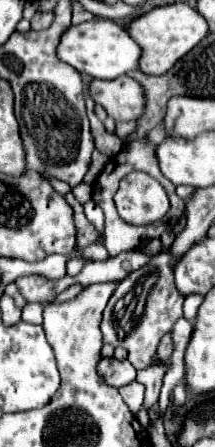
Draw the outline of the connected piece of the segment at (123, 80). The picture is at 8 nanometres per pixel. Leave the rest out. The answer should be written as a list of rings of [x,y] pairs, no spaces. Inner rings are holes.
[[[119,76],[115,80],[93,80],[91,96],[117,122],[139,120],[145,110],[143,86],[131,76]]]

